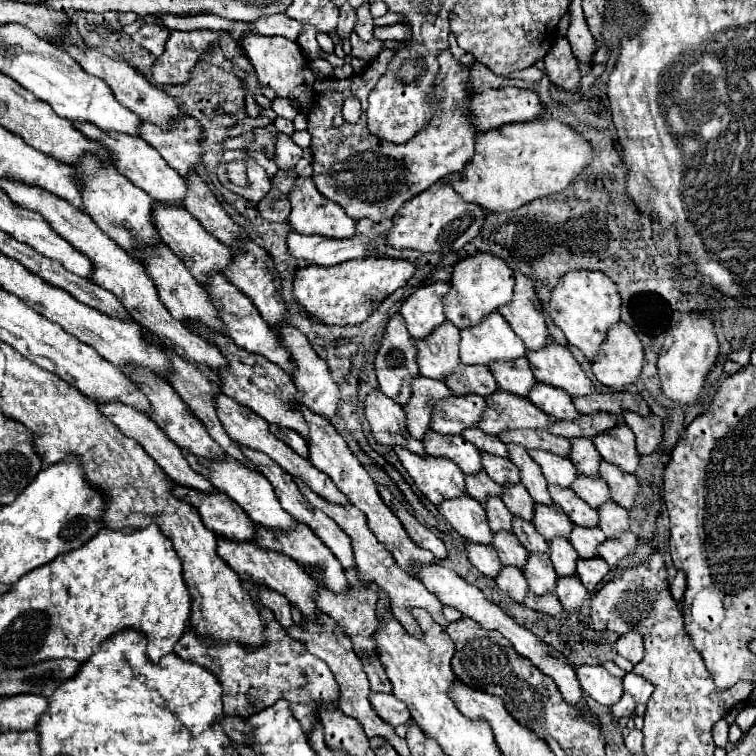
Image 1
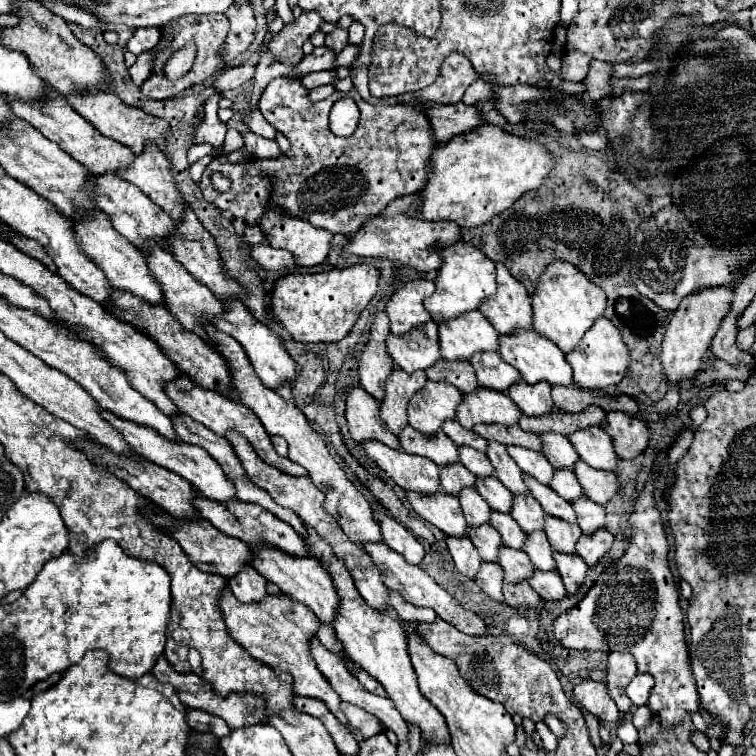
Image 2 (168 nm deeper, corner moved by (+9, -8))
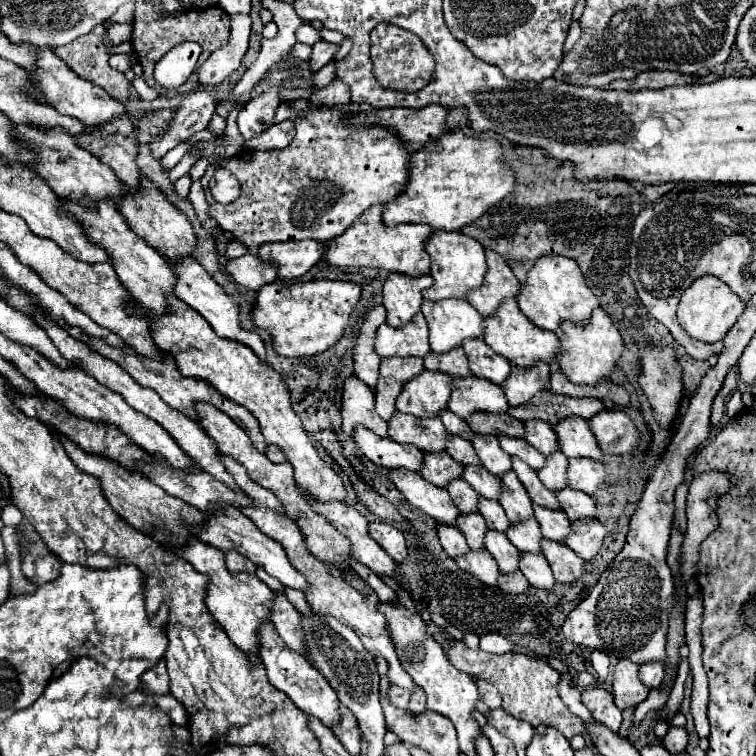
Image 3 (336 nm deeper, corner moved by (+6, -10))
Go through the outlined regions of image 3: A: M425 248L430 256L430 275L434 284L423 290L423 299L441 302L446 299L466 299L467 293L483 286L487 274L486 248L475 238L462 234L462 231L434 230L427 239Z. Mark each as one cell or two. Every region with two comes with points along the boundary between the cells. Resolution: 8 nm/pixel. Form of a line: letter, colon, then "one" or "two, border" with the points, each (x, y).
A: one

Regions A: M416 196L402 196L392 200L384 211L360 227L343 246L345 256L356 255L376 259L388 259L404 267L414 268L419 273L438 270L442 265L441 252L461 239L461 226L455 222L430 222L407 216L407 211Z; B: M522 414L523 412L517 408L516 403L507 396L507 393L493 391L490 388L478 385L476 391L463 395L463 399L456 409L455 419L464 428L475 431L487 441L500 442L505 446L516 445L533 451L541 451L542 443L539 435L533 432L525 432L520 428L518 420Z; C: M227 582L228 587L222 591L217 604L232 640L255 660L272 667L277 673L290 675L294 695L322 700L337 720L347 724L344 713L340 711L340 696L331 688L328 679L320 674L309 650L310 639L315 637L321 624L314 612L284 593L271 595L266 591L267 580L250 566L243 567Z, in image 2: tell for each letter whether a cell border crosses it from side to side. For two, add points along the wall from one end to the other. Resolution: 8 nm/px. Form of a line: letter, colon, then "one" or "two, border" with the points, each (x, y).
A: one
B: two, border (517, 423), (512, 426), (505, 426), (499, 423), (477, 423), (473, 429)
C: two, border (229, 586), (233, 594), (243, 602), (258, 601), (269, 593)

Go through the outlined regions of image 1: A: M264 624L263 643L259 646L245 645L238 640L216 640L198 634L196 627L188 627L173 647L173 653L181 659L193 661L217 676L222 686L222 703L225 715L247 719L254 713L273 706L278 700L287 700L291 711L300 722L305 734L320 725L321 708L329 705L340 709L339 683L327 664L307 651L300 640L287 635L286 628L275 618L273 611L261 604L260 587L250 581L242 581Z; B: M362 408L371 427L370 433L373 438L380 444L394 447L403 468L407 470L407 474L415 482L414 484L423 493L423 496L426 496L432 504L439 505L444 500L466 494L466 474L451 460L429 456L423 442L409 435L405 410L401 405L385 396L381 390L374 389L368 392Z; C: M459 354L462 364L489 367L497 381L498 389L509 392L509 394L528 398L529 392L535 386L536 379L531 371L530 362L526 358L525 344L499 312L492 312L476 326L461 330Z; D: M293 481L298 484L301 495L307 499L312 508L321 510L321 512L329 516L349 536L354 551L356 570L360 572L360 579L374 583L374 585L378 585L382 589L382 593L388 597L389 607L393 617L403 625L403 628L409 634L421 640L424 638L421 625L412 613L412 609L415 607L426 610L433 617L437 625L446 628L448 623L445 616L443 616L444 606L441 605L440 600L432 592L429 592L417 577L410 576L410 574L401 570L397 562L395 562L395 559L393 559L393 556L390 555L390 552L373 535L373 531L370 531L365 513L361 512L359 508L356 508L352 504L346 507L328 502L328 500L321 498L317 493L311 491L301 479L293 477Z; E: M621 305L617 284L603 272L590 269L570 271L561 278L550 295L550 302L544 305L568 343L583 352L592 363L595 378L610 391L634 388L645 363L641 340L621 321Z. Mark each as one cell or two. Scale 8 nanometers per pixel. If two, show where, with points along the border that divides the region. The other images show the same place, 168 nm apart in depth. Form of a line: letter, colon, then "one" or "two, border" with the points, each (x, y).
A: one
B: two, border (394, 447), (405, 447), (419, 456), (428, 455)
C: two, border (525, 356), (522, 355), (509, 361), (496, 361), (487, 366)
D: one
E: two, border (620, 321), (615, 323), (606, 332), (598, 355), (592, 362)

